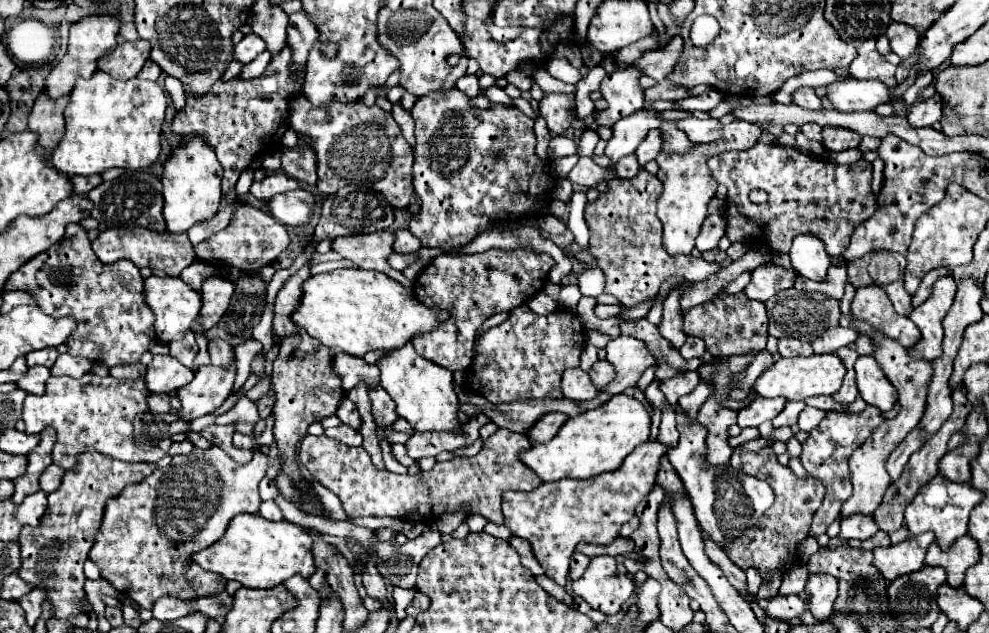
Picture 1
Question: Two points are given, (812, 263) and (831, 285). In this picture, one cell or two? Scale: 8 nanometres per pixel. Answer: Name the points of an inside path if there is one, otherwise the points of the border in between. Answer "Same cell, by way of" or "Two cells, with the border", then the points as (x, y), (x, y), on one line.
Two cells, with the border (797, 275), (803, 276), (808, 280), (813, 280), (814, 282), (823, 282), (826, 279), (828, 268), (830, 268), (831, 266)

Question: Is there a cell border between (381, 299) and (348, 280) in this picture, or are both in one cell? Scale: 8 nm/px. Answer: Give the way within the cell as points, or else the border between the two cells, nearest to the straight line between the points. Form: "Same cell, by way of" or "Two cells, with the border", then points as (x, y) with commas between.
Same cell, by way of (369, 290)

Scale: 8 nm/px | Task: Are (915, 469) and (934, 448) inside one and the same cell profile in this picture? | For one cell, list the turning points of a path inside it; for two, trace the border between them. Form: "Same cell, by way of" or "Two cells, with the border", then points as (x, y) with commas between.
Same cell, by way of (922, 453)

